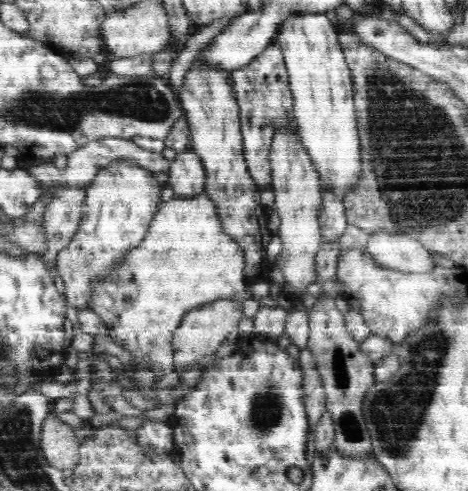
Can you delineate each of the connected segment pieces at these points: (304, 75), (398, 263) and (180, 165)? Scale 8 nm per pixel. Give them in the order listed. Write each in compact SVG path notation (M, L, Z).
M326 13L309 14L308 16L298 16L292 17L290 20L282 21L278 34L275 37L274 42L280 46L282 50L282 55L285 61L285 66L288 72L289 86L293 95L293 110L294 110L294 124L297 127L296 132L300 136L300 141L302 141L302 146L306 149L307 156L310 157L311 164L315 167L319 175L319 182L327 192L330 192L331 196L335 196L337 200L344 201L344 198L350 194L357 185L361 182L362 176L362 157L361 157L361 142L359 139L359 134L357 131L357 111L353 100L353 83L352 76L350 75L350 70L348 69L344 52L339 46L339 34L340 29L335 21L331 21L326 17Z
M370 234L366 250L378 266L390 270L417 273L432 270L436 265L427 245L413 235Z
M189 148L177 153L167 174L178 198L192 199L205 192L206 174L200 157Z

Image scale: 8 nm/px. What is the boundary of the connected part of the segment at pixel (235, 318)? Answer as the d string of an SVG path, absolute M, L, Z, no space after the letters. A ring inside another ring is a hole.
M226 299L209 302L189 311L181 325L173 332L173 361L175 370L178 372L193 368L195 362L206 354L213 355L220 344L225 342L226 336L233 330L237 330L244 316L242 301Z

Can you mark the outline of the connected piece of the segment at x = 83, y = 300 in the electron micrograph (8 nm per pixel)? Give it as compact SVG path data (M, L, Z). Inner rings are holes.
M124 157L108 163L85 188L79 229L68 248L57 254L57 270L64 283L65 299L72 308L91 310L89 283L98 275L105 275L130 247L140 242L162 203L161 189L152 172Z

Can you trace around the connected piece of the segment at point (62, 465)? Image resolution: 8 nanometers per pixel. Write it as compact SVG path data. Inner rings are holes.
M50 414L41 430L41 447L50 466L58 470L73 469L79 461L80 441L74 429Z

